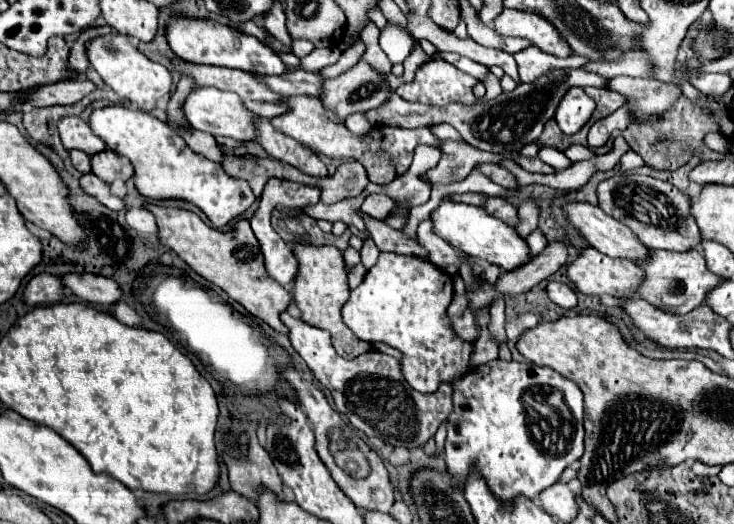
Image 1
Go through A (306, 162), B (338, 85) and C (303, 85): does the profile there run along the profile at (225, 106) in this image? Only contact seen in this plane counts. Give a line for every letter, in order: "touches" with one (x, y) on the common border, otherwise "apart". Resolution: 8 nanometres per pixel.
A: touches (254, 128)
B: apart
C: apart

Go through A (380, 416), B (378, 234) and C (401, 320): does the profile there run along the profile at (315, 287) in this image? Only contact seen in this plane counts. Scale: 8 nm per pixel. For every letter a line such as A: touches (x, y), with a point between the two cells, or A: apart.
A: touches (332, 343)
B: apart
C: touches (347, 326)

